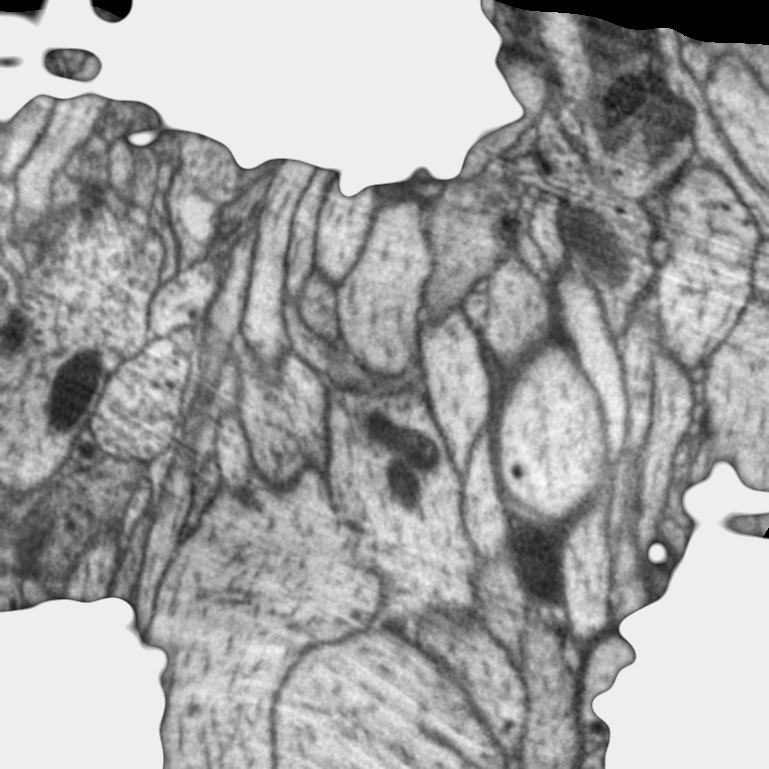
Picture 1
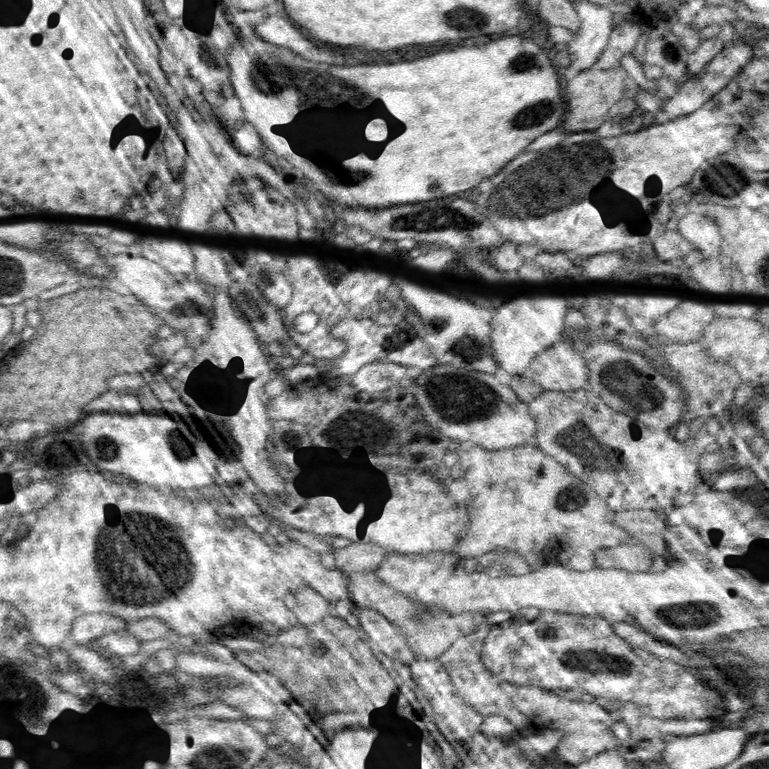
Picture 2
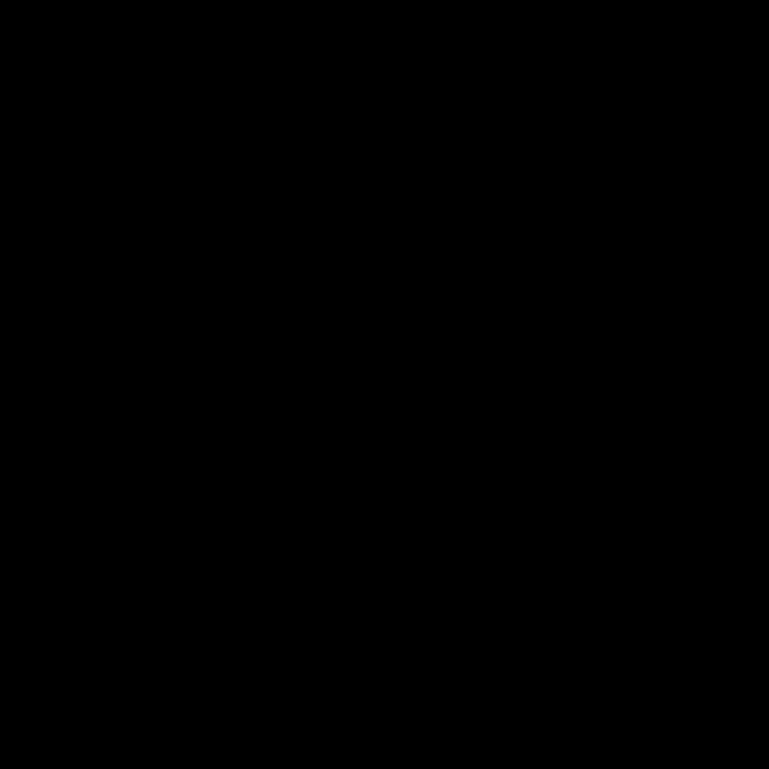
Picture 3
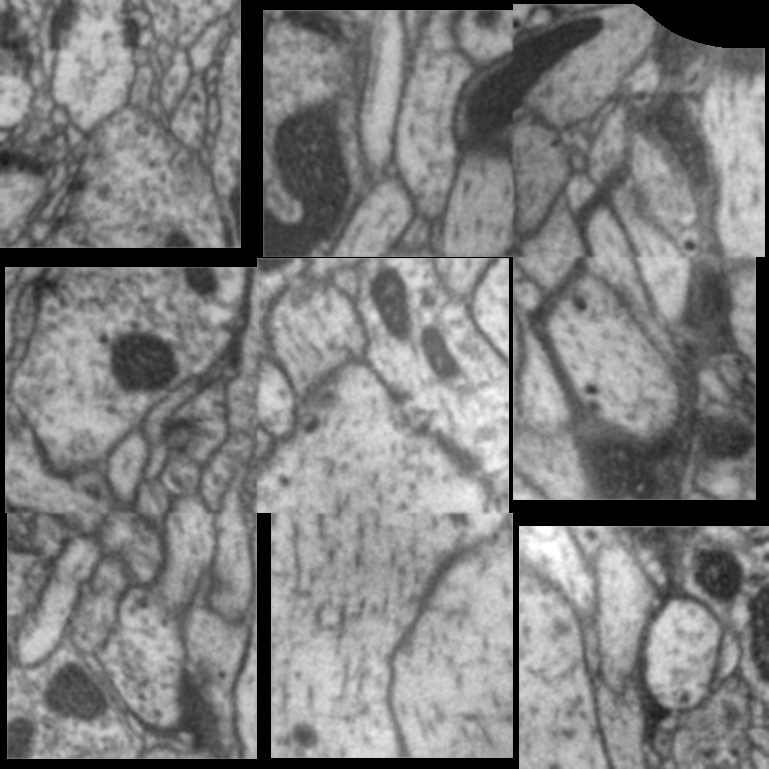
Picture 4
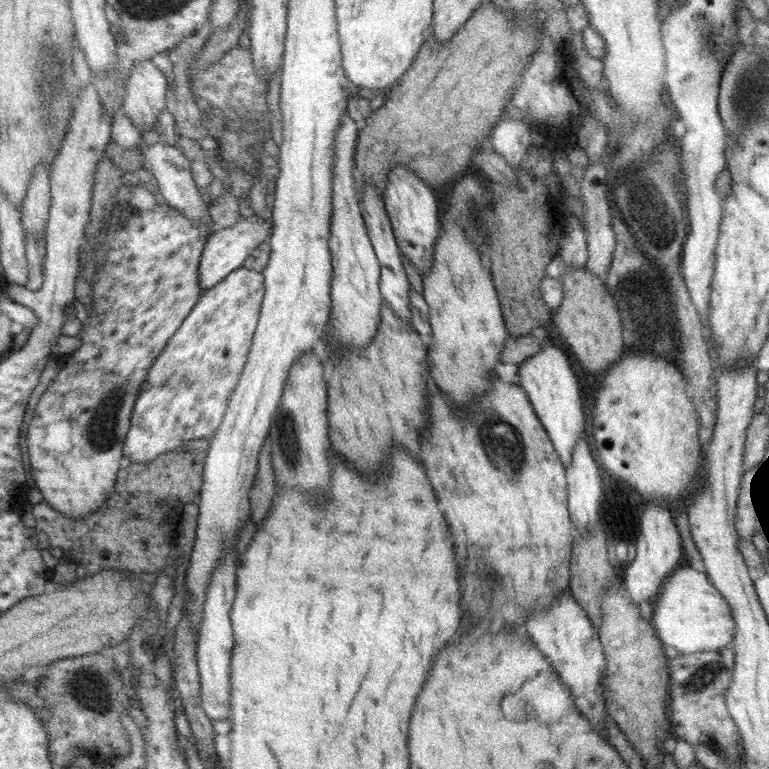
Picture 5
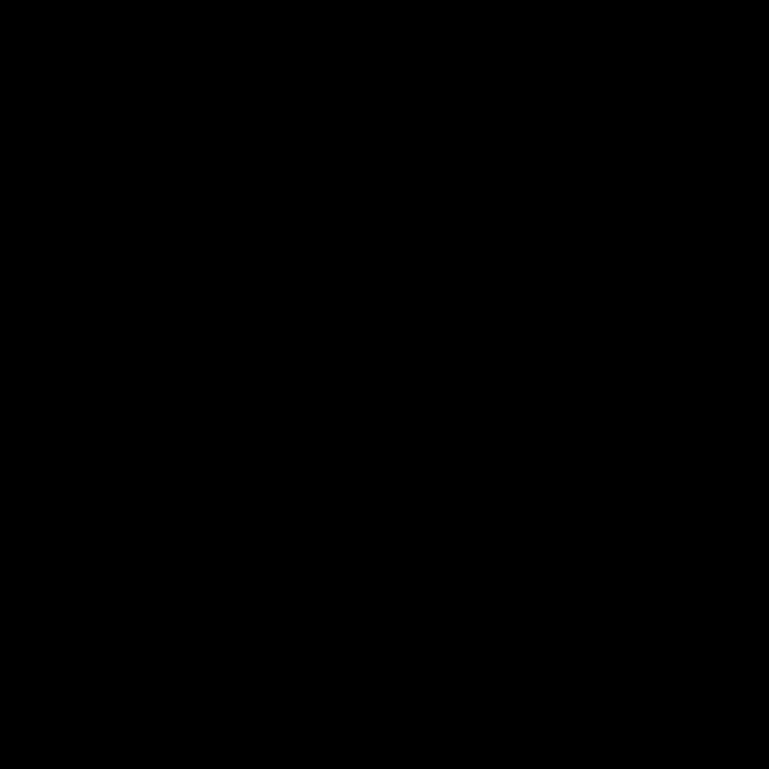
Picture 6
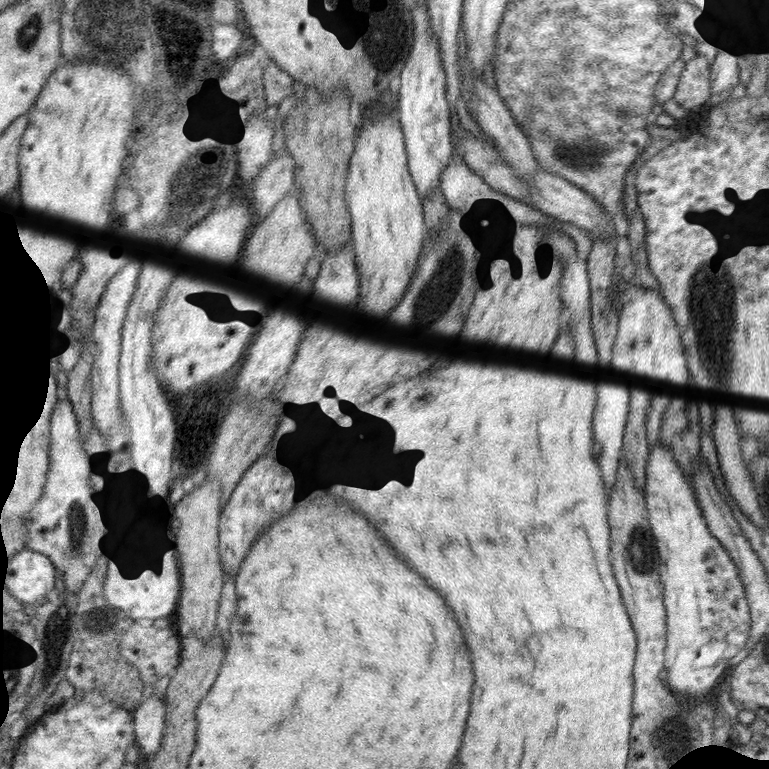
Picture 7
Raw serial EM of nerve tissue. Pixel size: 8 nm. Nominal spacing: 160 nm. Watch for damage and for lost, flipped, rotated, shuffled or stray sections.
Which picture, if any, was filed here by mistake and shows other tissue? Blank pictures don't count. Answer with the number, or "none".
2

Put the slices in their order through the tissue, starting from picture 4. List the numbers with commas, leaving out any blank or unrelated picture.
4, 7, 1, 5

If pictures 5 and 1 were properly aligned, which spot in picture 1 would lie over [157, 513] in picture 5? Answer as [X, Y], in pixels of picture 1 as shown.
[104, 526]

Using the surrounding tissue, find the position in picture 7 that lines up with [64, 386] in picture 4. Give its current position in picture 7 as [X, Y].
[767, 329]

